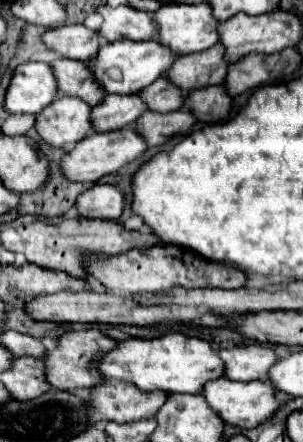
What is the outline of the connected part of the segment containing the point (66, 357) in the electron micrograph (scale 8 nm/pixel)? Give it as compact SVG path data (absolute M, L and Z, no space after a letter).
M80 330L80 332L66 332L58 338L58 344L54 350L46 352L44 356L44 368L46 368L46 380L58 390L74 390L74 388L90 388L94 382L102 382L98 378L98 370L94 370L94 362L106 354L114 346L114 340L104 336L100 330Z

